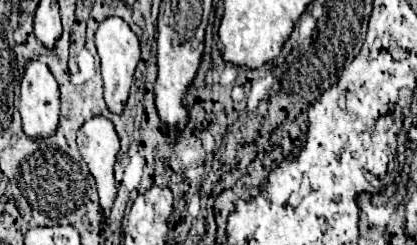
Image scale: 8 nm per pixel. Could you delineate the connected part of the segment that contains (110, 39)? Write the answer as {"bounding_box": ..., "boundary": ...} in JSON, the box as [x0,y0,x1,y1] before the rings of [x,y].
{"bounding_box":[95,16,141,114],"boundary":[[[109,16],[99,24],[99,28],[95,32],[95,46],[97,46],[97,54],[101,58],[101,74],[103,74],[103,82],[105,82],[105,102],[111,112],[121,114],[123,102],[129,96],[129,86],[135,80],[133,74],[135,74],[135,68],[137,68],[137,62],[141,56],[139,38],[123,18]]]}

